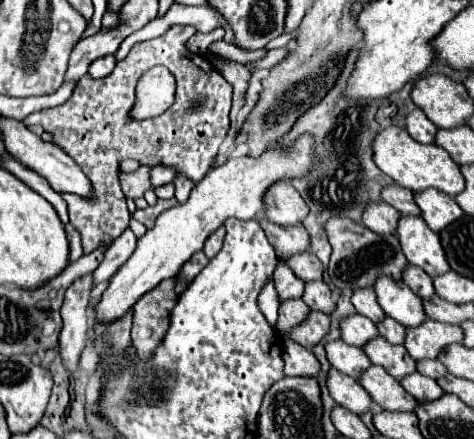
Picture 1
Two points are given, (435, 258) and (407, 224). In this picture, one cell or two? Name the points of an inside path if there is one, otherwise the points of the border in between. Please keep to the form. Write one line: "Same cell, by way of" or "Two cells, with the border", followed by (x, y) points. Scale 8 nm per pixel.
Same cell, by way of (433, 258), (419, 233)

